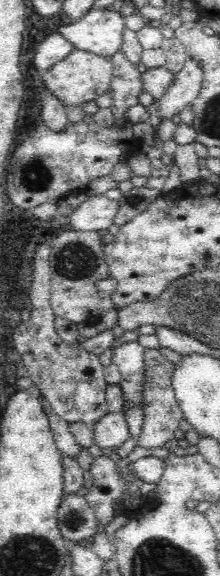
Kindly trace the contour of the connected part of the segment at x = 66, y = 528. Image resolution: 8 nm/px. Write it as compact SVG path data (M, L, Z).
M65 493L57 508L57 524L67 544L82 542L97 532L94 509L80 493Z

